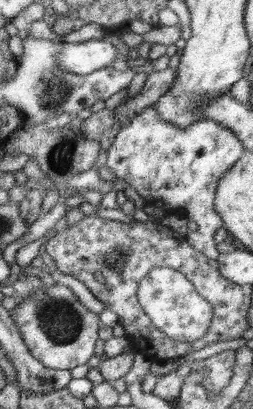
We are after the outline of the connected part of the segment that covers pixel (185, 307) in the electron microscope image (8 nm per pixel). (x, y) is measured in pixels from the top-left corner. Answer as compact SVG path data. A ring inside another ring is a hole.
M174 267L151 268L138 283L136 297L155 328L174 340L197 344L199 339L206 335L214 319L213 303L200 296L192 281Z

